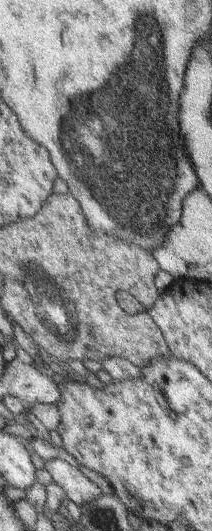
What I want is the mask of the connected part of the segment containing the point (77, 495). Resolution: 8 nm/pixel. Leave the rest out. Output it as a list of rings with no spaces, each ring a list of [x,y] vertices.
[[[55,458],[45,461],[44,468],[50,473],[53,481],[61,486],[69,500],[78,507],[90,504],[104,495],[100,486],[86,478],[78,466],[73,466],[66,460]]]

